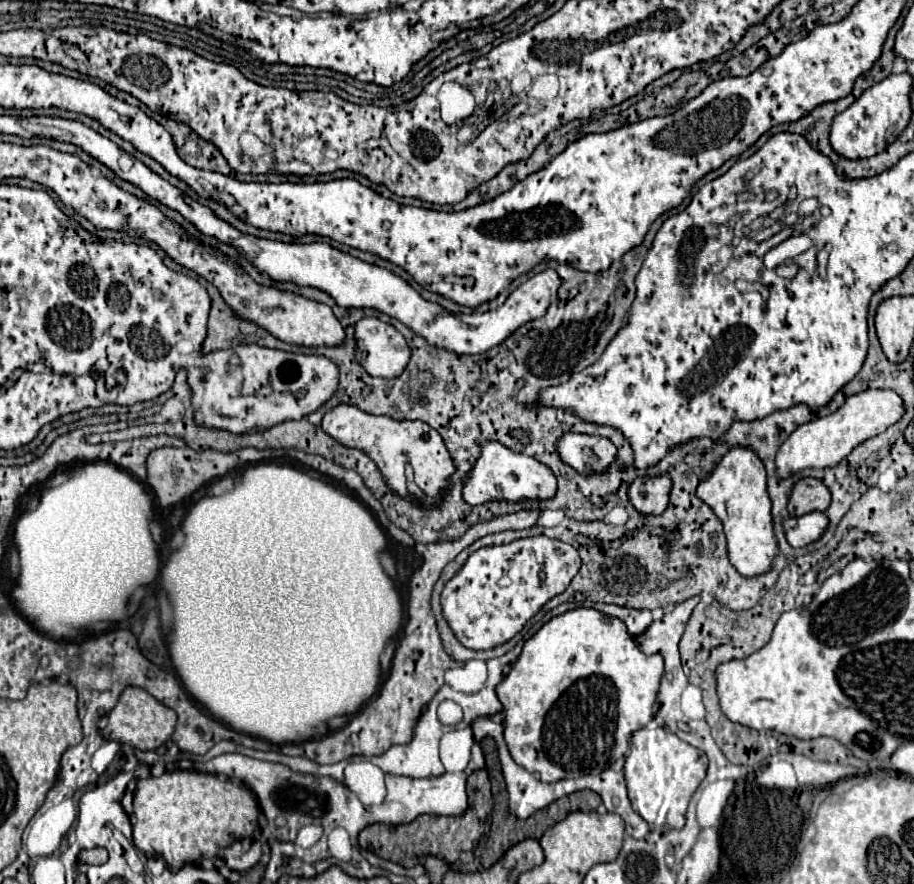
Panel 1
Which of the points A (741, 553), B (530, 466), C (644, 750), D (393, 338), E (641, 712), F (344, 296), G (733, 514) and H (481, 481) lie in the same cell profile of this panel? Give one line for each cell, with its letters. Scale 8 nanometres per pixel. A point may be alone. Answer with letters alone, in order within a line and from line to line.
A G
B H
C
D
E
F

